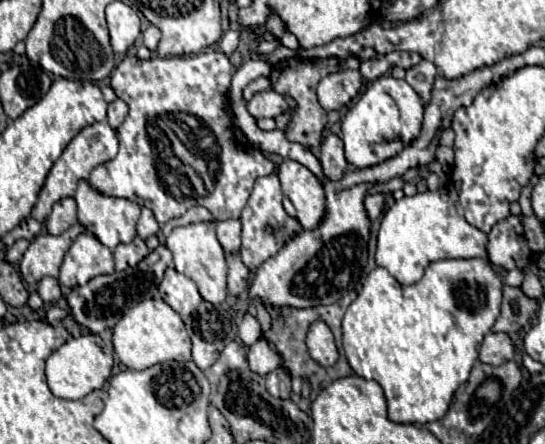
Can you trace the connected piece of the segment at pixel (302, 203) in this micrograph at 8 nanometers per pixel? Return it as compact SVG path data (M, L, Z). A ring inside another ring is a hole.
M285 159L277 165L277 175L281 179L283 195L297 209L297 221L305 227L317 227L319 219L323 219L325 207L325 193L319 185L317 177L301 163L293 159Z

